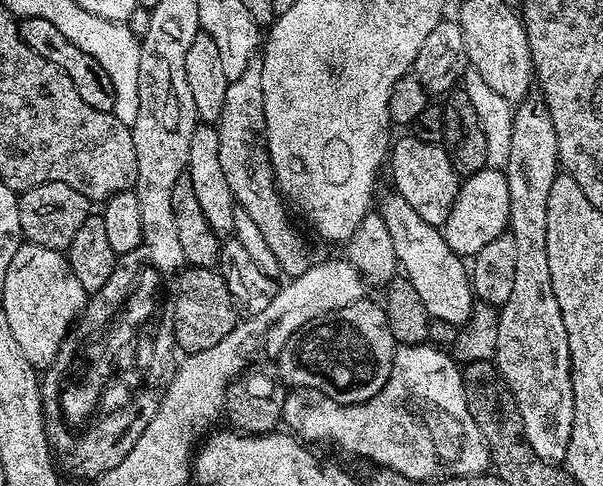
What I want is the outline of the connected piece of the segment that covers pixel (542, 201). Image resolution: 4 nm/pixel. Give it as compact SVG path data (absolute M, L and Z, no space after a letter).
M524 101L515 108L510 133L510 157L503 167L510 189L508 231L517 257L514 289L497 316L494 362L506 381L522 416L524 439L548 462L567 458L573 432L574 393L572 358L562 309L554 297L550 263L546 261L546 209L550 185L558 174L558 141L550 113L543 102Z

